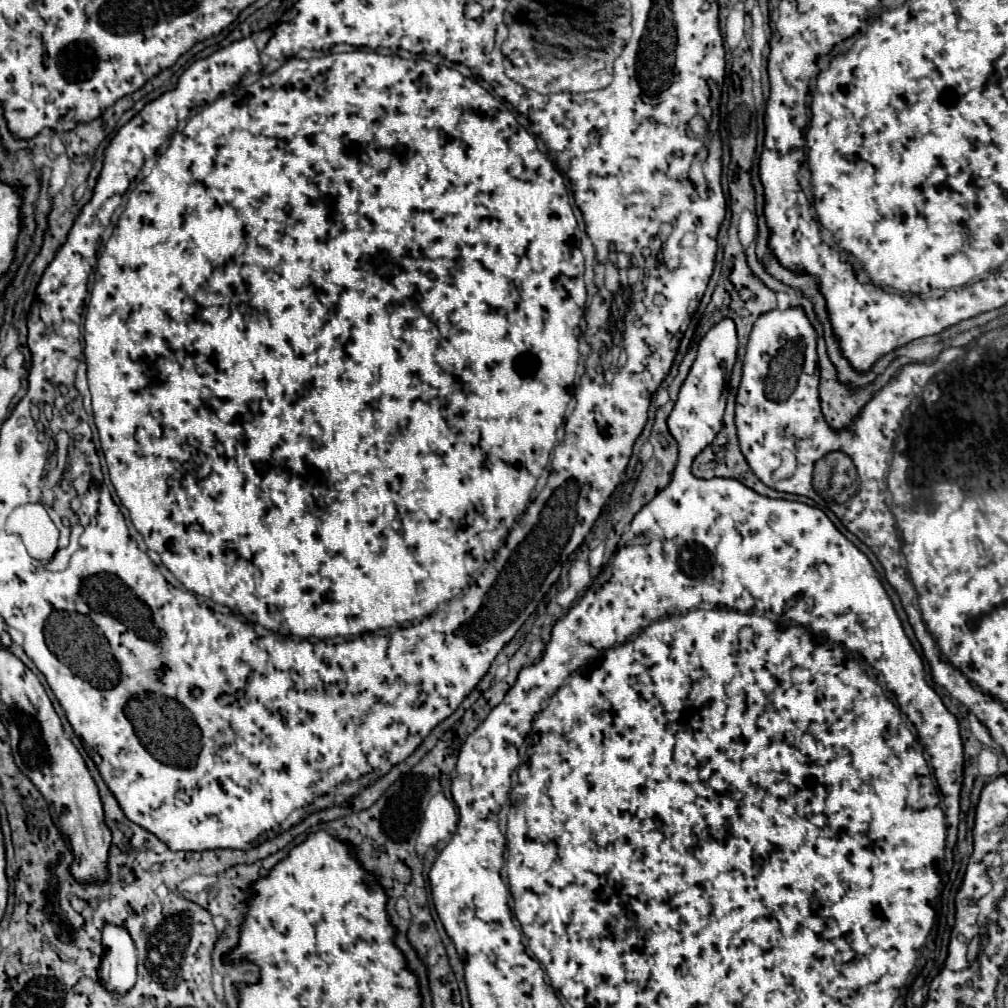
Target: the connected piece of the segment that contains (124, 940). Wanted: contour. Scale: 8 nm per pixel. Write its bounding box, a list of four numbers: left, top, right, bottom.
[98,925,136,995]

